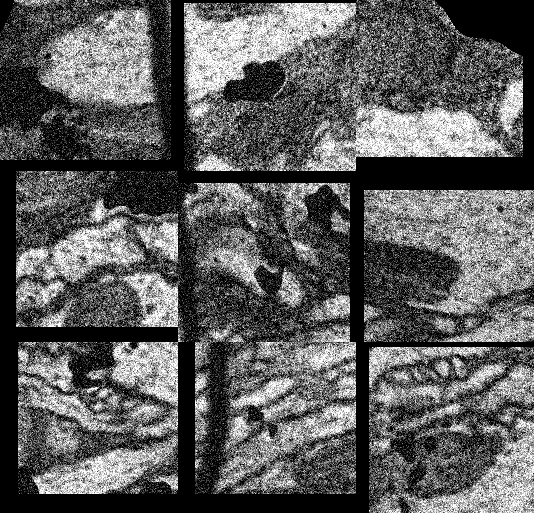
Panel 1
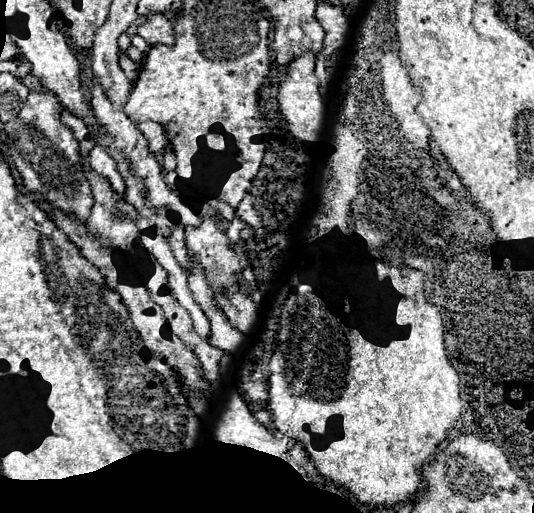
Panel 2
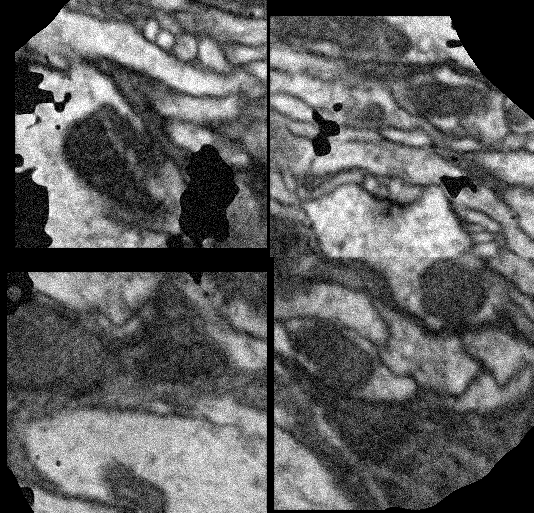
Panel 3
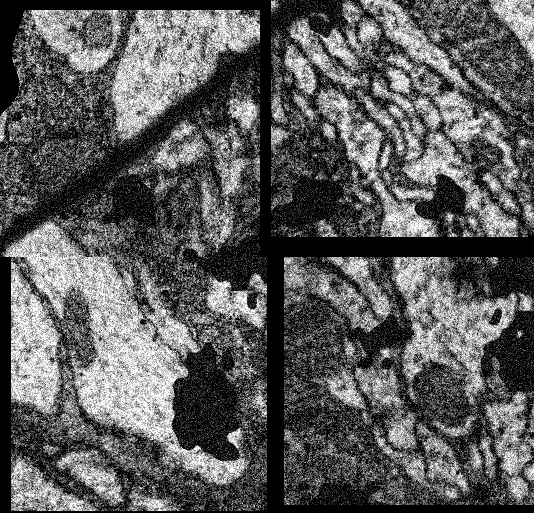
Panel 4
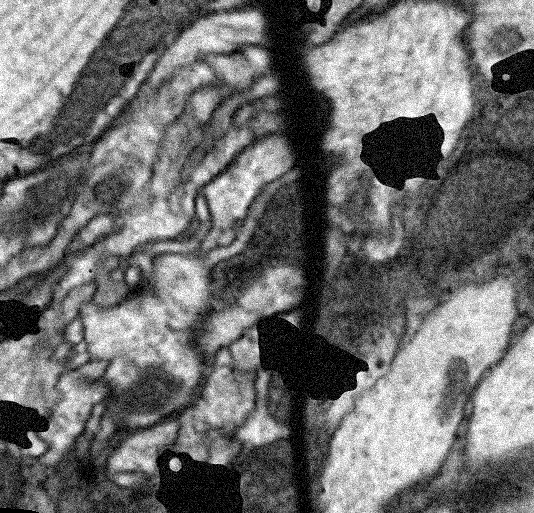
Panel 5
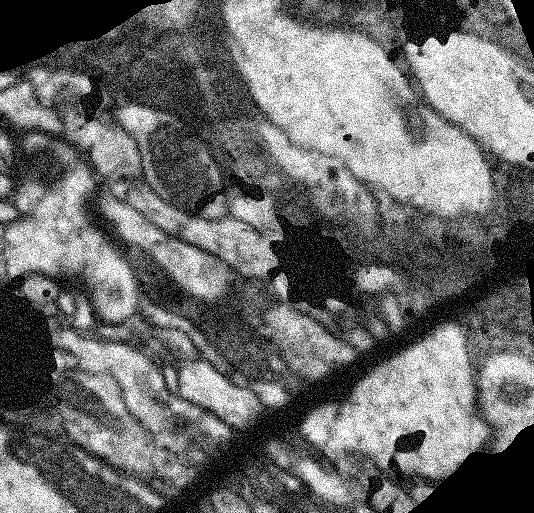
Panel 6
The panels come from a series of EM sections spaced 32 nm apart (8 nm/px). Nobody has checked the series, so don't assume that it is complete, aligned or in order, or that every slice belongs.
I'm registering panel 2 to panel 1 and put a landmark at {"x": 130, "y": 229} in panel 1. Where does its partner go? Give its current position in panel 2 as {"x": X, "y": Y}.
{"x": 309, "y": 45}

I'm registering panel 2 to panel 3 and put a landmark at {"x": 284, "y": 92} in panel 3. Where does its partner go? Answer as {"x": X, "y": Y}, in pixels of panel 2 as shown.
{"x": 176, "y": 302}

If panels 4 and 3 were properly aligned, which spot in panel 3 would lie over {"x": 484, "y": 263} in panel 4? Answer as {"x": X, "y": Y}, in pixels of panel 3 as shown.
{"x": 403, "y": 188}

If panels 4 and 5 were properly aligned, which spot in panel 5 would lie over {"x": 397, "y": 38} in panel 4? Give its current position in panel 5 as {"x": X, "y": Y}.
{"x": 213, "y": 46}

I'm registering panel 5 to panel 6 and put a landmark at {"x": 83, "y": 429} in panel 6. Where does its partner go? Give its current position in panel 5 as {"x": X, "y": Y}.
{"x": 107, "y": 155}

